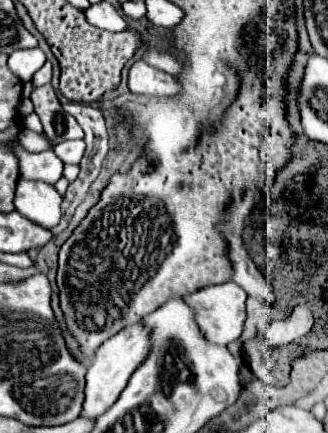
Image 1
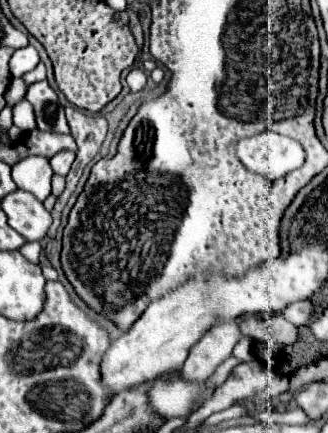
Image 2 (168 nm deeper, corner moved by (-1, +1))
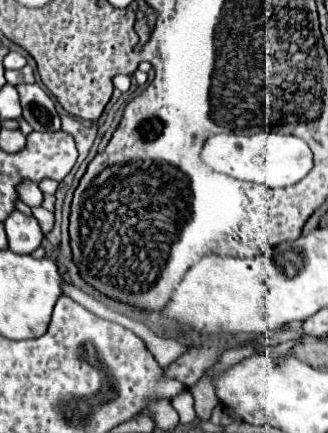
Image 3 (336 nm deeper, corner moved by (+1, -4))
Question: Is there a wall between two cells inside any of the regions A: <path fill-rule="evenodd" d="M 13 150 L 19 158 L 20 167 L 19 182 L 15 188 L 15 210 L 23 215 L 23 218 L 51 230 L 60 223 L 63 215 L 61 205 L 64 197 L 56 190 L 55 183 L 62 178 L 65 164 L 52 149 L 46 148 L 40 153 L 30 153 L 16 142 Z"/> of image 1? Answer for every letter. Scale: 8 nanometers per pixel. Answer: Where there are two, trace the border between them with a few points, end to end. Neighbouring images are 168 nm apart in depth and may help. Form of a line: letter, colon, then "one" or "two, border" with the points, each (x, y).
A: two, border (19, 180), (24, 178), (40, 179), (54, 184)

